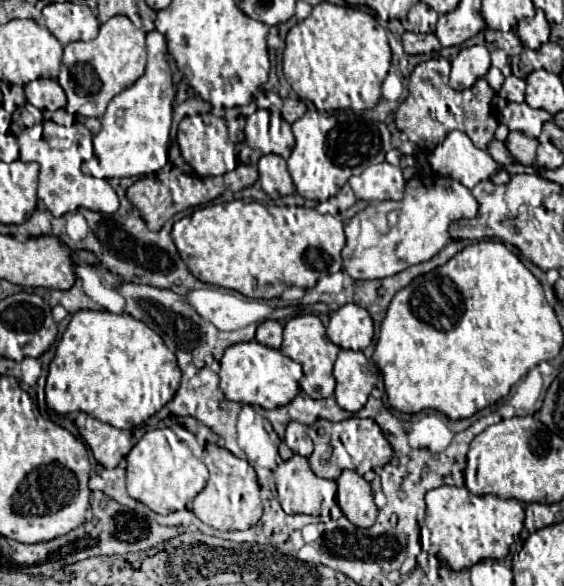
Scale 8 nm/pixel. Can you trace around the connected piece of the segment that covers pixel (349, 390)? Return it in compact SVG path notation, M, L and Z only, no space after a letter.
M340 350L338 360L334 364L334 378L336 378L336 402L348 410L358 412L372 388L378 380L378 368L372 360L368 360L360 350Z

